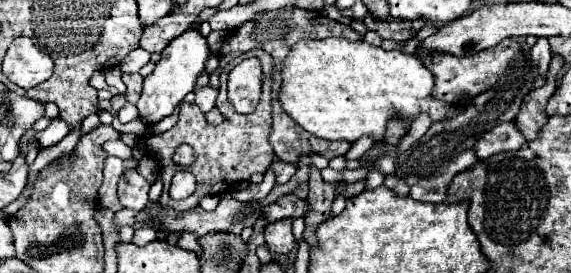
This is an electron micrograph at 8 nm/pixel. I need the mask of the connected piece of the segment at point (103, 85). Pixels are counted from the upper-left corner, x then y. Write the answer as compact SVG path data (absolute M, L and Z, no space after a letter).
M96 71L92 75L90 79L90 85L97 90L108 90L112 95L116 95L118 93L114 87L106 83L105 76L102 71Z

